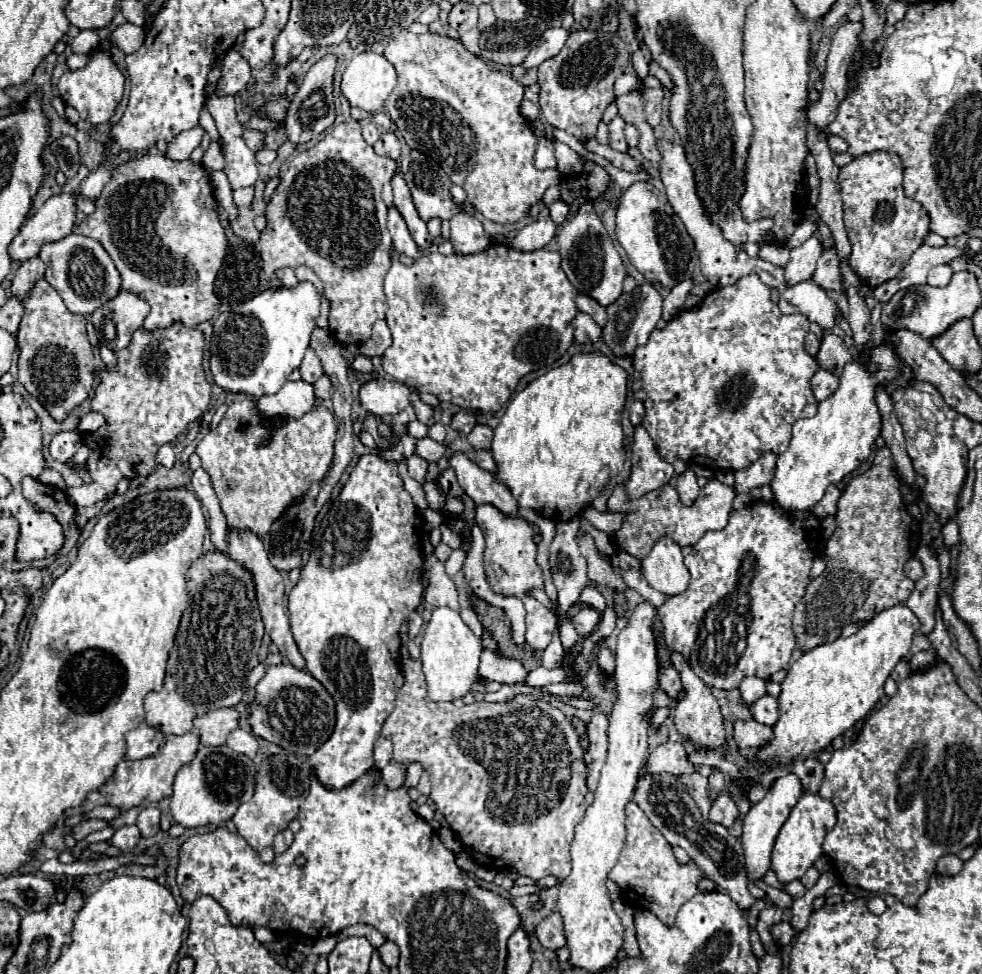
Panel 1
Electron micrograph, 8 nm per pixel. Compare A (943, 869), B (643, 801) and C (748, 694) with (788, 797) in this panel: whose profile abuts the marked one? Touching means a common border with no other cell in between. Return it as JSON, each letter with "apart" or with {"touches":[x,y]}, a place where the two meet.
{"A":"apart","B":{"touches":[744,858]},"C":"apart"}

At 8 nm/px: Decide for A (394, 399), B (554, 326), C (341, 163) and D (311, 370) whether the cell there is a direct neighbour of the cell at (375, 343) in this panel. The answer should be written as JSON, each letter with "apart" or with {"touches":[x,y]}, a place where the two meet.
{"A":"apart","B":{"touches":[390,336]},"C":{"touches":[371,331]},"D":"apart"}

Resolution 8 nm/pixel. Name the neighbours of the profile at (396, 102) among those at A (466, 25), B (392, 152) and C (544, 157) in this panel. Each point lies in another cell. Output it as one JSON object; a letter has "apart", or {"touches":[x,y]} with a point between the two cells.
{"A":{"touches":[467,48]},"B":{"touches":[399,136]},"C":{"touches":[533,156]}}

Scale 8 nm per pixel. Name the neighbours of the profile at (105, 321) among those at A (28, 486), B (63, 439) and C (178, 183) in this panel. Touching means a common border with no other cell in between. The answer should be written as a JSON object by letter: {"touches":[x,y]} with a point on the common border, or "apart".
{"A":"apart","B":"apart","C":{"touches":[140,298]}}

